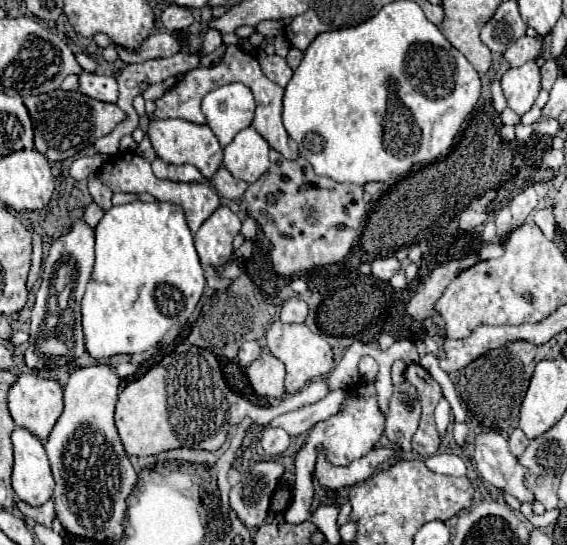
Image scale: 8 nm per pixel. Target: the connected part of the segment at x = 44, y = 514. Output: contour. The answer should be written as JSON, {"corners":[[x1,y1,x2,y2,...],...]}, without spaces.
{"corners":[[19,501,17,507,19,507,19,511,21,511,23,515,31,517,35,523,45,525,45,527,51,527,51,523,53,523,53,519,56,517,55,509,53,509,53,501,47,501,47,503,41,505,41,507,31,507,31,505]]}

